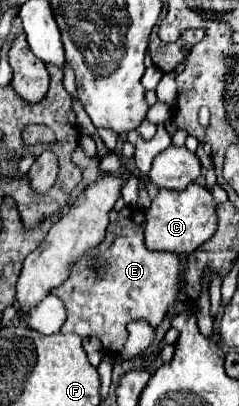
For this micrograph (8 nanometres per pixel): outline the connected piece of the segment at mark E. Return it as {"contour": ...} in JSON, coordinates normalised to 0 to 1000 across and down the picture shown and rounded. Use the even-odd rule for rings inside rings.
{"contour":[[[523,510],[515,520],[464,520],[464,544],[448,559],[448,584],[431,599],[356,623],[314,653],[289,687],[222,712],[222,722],[272,746],[280,791],[255,805],[255,820],[322,820],[331,830],[406,830],[431,845],[439,869],[473,874],[498,869],[531,835],[540,815],[531,800],[548,791],[615,791],[632,805],[665,805],[682,781],[699,776],[707,756],[732,751],[741,727],[757,717],[757,638],[741,623],[640,623],[615,618],[598,599],[598,564],[607,564],[607,525],[573,510]]]}

